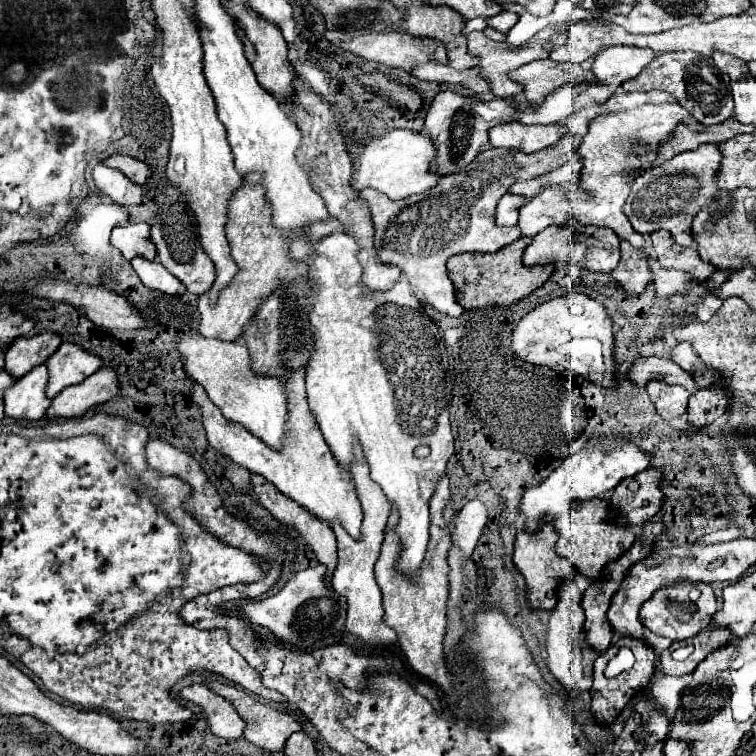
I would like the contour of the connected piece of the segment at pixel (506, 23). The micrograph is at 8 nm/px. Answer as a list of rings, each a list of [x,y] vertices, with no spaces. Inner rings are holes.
[[[502,11],[502,13],[486,19],[486,23],[500,33],[508,33],[516,25],[516,21],[518,21],[518,15],[512,13],[512,11]]]

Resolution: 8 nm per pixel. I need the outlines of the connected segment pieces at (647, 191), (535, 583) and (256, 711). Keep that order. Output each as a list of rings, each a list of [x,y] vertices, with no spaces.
[[[708,143],[700,145],[696,151],[680,153],[674,159],[664,161],[658,167],[652,167],[652,171],[640,173],[626,201],[626,215],[632,227],[642,235],[652,233],[656,229],[666,229],[678,245],[684,245],[684,239],[692,239],[690,223],[700,209],[700,191],[722,193],[714,183],[714,173],[718,165],[720,151],[716,149],[716,145]]]
[[[544,525],[538,533],[528,533],[528,531],[518,533],[512,561],[514,561],[516,569],[522,573],[522,577],[526,579],[526,599],[528,599],[530,609],[552,611],[558,601],[560,579],[572,577],[576,573],[572,563],[556,553],[554,545],[556,545],[556,533],[554,533],[552,525]]]
[[[206,679],[204,685],[212,687],[212,691],[214,691],[216,695],[224,697],[226,701],[230,701],[230,703],[234,705],[234,709],[238,711],[238,715],[240,715],[242,721],[246,723],[244,737],[246,737],[250,743],[254,743],[254,745],[258,745],[258,747],[262,747],[262,749],[282,751],[286,739],[288,739],[292,733],[296,733],[296,731],[302,729],[300,723],[298,723],[294,717],[290,717],[290,715],[286,715],[286,713],[282,713],[282,711],[278,711],[278,709],[274,709],[274,707],[270,707],[270,705],[264,705],[264,703],[252,699],[250,695],[246,695],[246,693],[244,693],[242,689],[238,689],[238,687],[232,687],[232,685],[226,685],[226,683],[220,683],[220,681],[212,681],[212,679]]]

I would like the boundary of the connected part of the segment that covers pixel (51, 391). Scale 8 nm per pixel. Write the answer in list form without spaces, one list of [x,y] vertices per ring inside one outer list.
[[[62,343],[56,353],[52,353],[46,363],[48,367],[48,385],[46,395],[52,399],[56,397],[64,387],[78,385],[86,377],[90,377],[94,371],[100,369],[102,359],[96,355],[90,355],[78,345]]]

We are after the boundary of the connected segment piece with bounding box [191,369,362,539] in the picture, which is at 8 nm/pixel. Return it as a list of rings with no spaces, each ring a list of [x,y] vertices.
[[[304,369],[294,371],[292,377],[288,377],[288,381],[284,381],[286,391],[288,391],[290,421],[286,425],[288,433],[286,433],[282,451],[272,451],[260,439],[256,439],[252,433],[248,433],[242,425],[236,425],[236,423],[230,423],[228,419],[224,419],[220,409],[216,409],[216,405],[212,405],[212,401],[208,401],[208,395],[204,393],[204,389],[194,381],[191,383],[192,401],[200,405],[202,423],[208,433],[208,441],[216,451],[226,453],[234,463],[246,467],[248,471],[262,475],[268,483],[276,485],[276,489],[280,489],[280,493],[284,493],[286,497],[296,501],[300,507],[314,513],[316,519],[326,521],[330,527],[334,527],[334,523],[340,523],[348,531],[350,537],[360,539],[362,509],[360,509],[360,501],[356,497],[354,481],[340,471],[312,413],[308,411],[306,389],[304,389]]]

